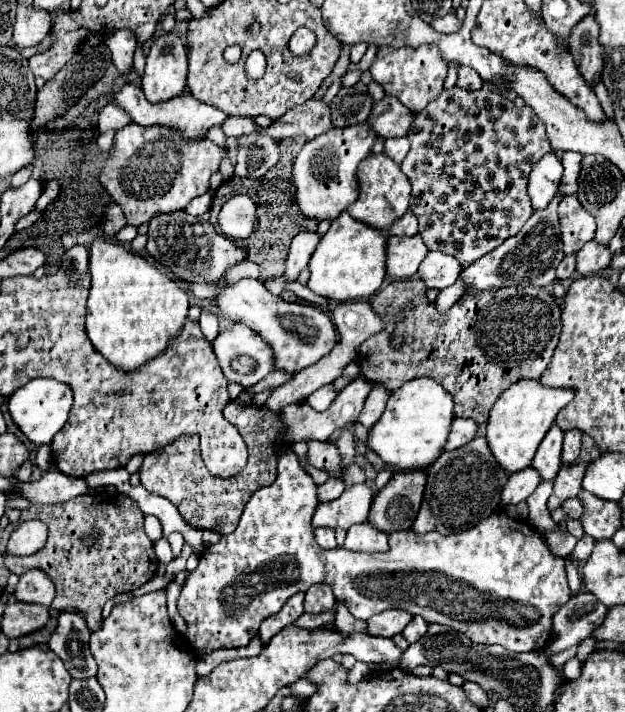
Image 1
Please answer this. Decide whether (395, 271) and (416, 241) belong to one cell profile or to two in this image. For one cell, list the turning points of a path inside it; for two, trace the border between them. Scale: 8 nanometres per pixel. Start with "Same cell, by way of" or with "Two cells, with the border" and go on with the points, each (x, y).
Same cell, by way of (406, 257)

